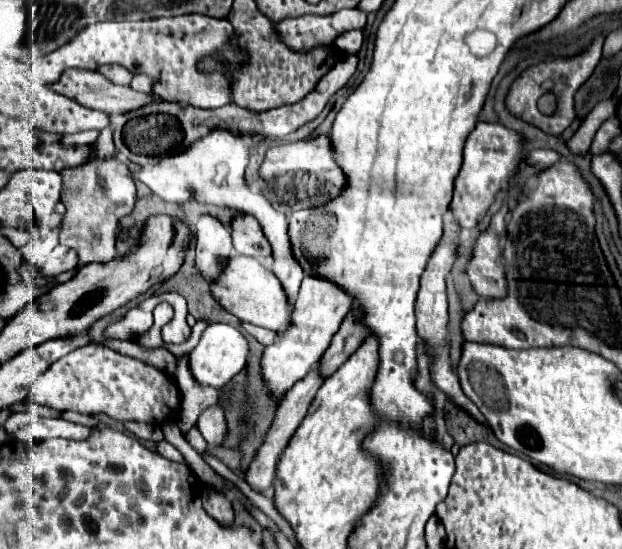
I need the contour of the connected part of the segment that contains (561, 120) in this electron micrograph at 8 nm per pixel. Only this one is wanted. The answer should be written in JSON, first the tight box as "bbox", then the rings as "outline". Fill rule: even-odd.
{"bbox":[506,38,604,134],"outline":[[[598,38],[594,40],[594,44],[582,54],[582,56],[576,56],[576,58],[568,58],[568,60],[548,60],[540,66],[534,66],[530,70],[526,70],[510,88],[510,94],[506,98],[506,104],[508,108],[524,118],[526,122],[532,122],[536,126],[540,126],[544,132],[550,132],[550,134],[558,134],[558,132],[564,132],[570,122],[572,122],[572,116],[574,114],[574,92],[580,88],[580,84],[584,84],[588,80],[588,76],[592,74],[592,70],[596,68],[598,60],[600,60],[600,52],[602,52],[602,42],[604,38]],[[552,86],[556,86],[556,94],[558,94],[558,102],[560,102],[560,110],[554,114],[554,116],[542,116],[536,108],[536,100],[548,92],[548,88],[552,90]]]}

